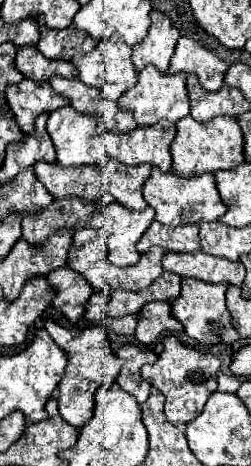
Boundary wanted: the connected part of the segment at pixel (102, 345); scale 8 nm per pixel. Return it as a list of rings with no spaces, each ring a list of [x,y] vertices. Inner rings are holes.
[[[49,320],[49,322],[45,322],[45,330],[55,340],[55,344],[67,354],[67,368],[65,368],[65,374],[63,374],[59,386],[57,386],[59,414],[71,426],[81,428],[91,418],[97,390],[101,386],[109,388],[115,382],[115,378],[121,370],[121,360],[113,354],[107,331],[99,324],[89,326],[85,330],[69,330],[69,328],[63,328],[63,326],[55,324],[53,320]]]

